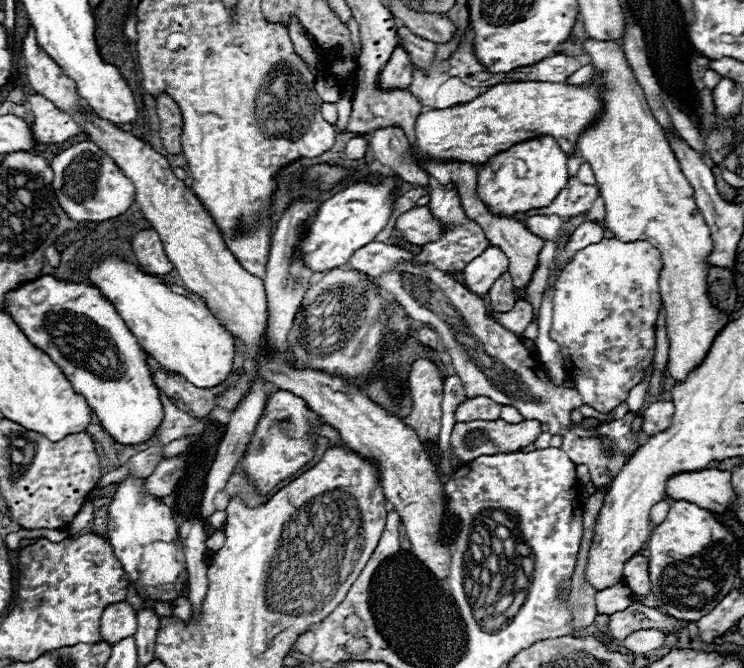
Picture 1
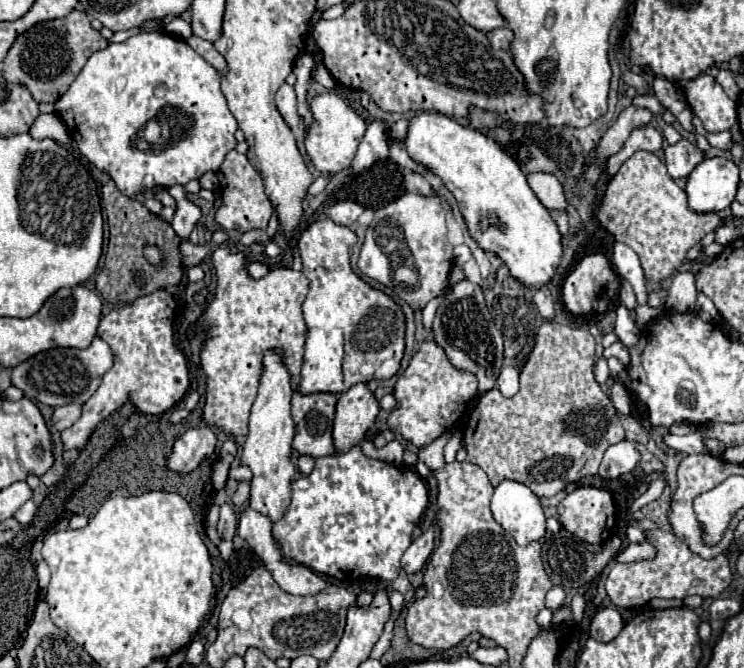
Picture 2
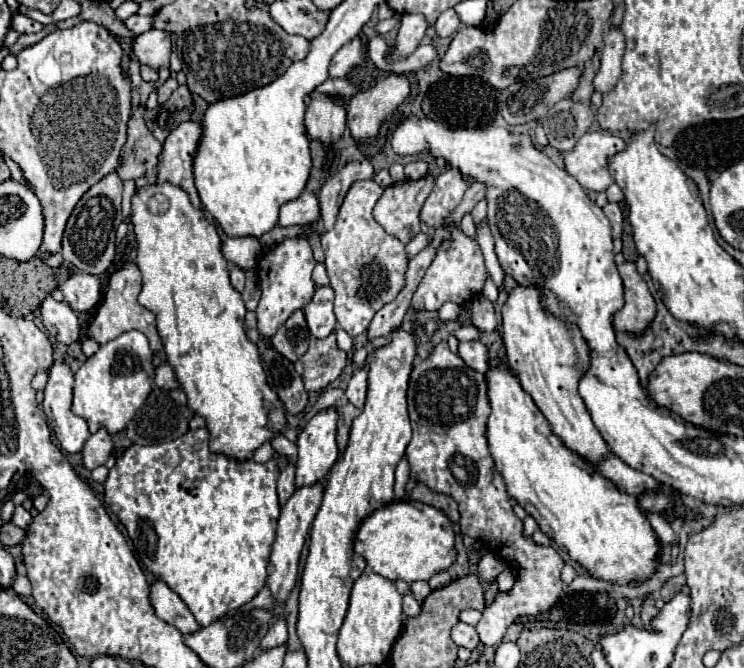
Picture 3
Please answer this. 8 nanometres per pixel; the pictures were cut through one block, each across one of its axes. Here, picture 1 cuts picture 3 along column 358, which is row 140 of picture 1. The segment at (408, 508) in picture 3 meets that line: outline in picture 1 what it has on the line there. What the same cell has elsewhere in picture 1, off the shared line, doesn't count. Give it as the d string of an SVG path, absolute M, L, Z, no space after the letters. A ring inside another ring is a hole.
M536 136L494 154L486 164L478 166L478 194L494 214L516 214L550 206L558 190L568 182L568 154L552 136Z

